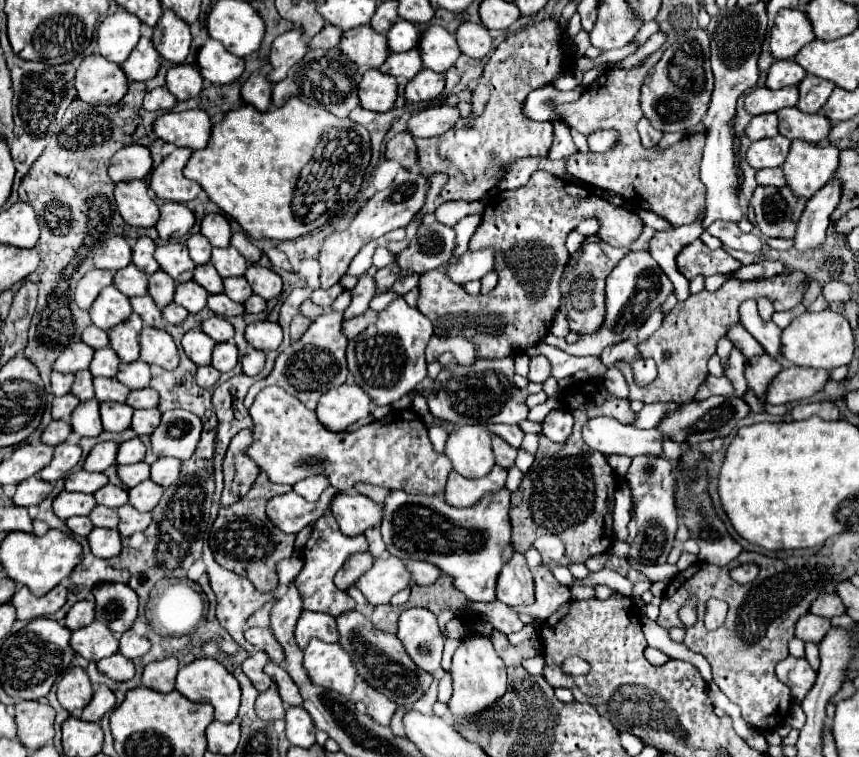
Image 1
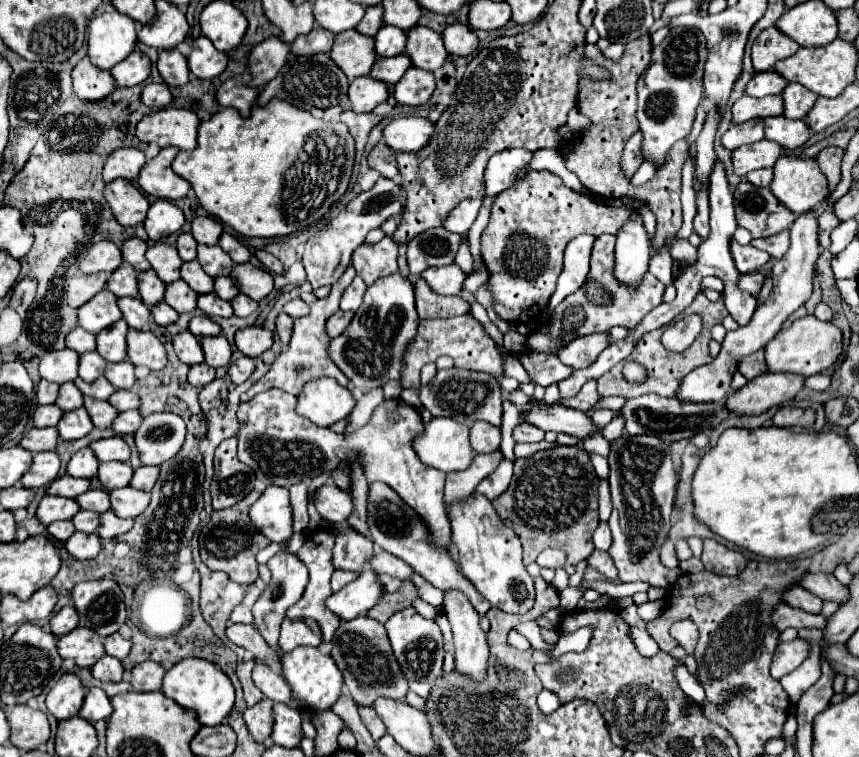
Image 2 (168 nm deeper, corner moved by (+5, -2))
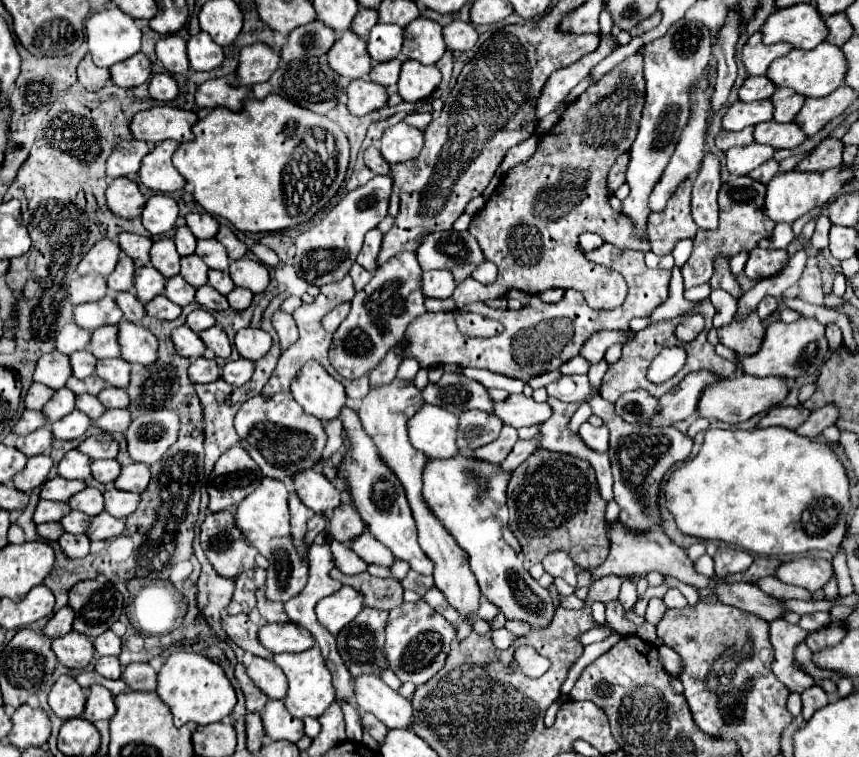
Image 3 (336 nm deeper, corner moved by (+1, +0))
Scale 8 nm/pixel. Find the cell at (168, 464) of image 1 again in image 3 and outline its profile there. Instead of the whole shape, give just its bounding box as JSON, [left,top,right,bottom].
[114,463,152,493]

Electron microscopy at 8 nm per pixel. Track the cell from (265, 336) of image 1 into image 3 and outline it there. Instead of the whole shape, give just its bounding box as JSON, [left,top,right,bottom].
[234,327,272,361]

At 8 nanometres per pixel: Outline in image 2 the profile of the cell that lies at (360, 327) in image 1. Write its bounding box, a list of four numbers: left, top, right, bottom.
[326,311,354,337]

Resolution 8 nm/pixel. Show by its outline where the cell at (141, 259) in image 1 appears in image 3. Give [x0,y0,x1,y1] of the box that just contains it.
[120,233,152,267]

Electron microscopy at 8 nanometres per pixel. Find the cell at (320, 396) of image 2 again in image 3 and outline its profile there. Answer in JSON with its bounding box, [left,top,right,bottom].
[292,361,346,421]

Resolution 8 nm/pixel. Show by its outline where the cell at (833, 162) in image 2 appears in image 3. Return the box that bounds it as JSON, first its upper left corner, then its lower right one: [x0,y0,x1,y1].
[796,139,842,171]

